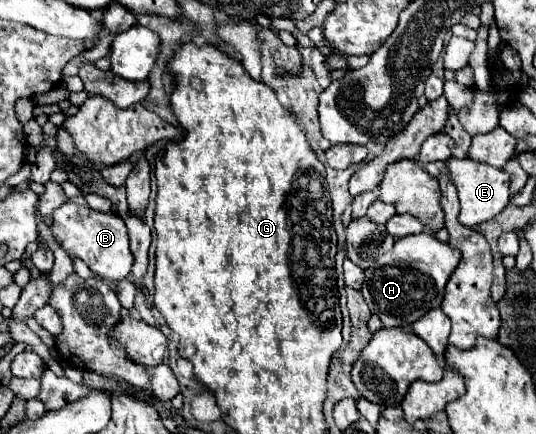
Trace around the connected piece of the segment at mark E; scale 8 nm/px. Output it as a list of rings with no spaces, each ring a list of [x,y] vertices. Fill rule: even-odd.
[[[450,158],[448,162],[430,162],[426,164],[426,172],[428,174],[440,174],[444,170],[444,166],[450,166],[450,176],[458,188],[458,196],[460,196],[460,214],[458,214],[458,222],[462,222],[464,226],[476,226],[480,222],[486,222],[490,218],[494,218],[496,214],[500,214],[504,210],[504,206],[510,200],[510,176],[504,170],[498,170],[494,166],[486,166],[480,162],[474,162],[470,158],[464,160],[456,160]]]

